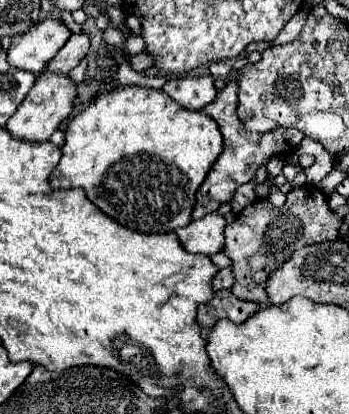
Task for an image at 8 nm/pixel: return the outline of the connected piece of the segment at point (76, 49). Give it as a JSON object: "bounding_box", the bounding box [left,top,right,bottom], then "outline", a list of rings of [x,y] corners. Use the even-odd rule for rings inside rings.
{"bounding_box":[44,32,90,74],"outline":[[[80,32],[80,34],[72,34],[68,44],[52,58],[52,62],[48,64],[48,68],[44,72],[58,72],[58,74],[68,74],[74,66],[78,66],[78,62],[86,56],[90,48],[90,38],[88,34]]]}

